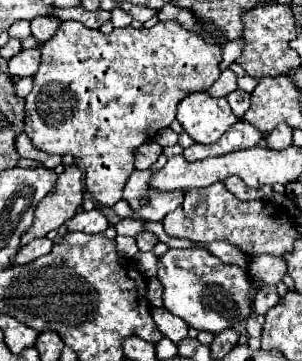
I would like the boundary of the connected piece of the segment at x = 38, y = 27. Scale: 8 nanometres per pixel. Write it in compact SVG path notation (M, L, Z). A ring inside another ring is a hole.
M54 16L34 18L34 20L32 20L32 36L34 36L38 42L46 42L46 40L56 32L58 26L60 26L60 20L54 18Z

